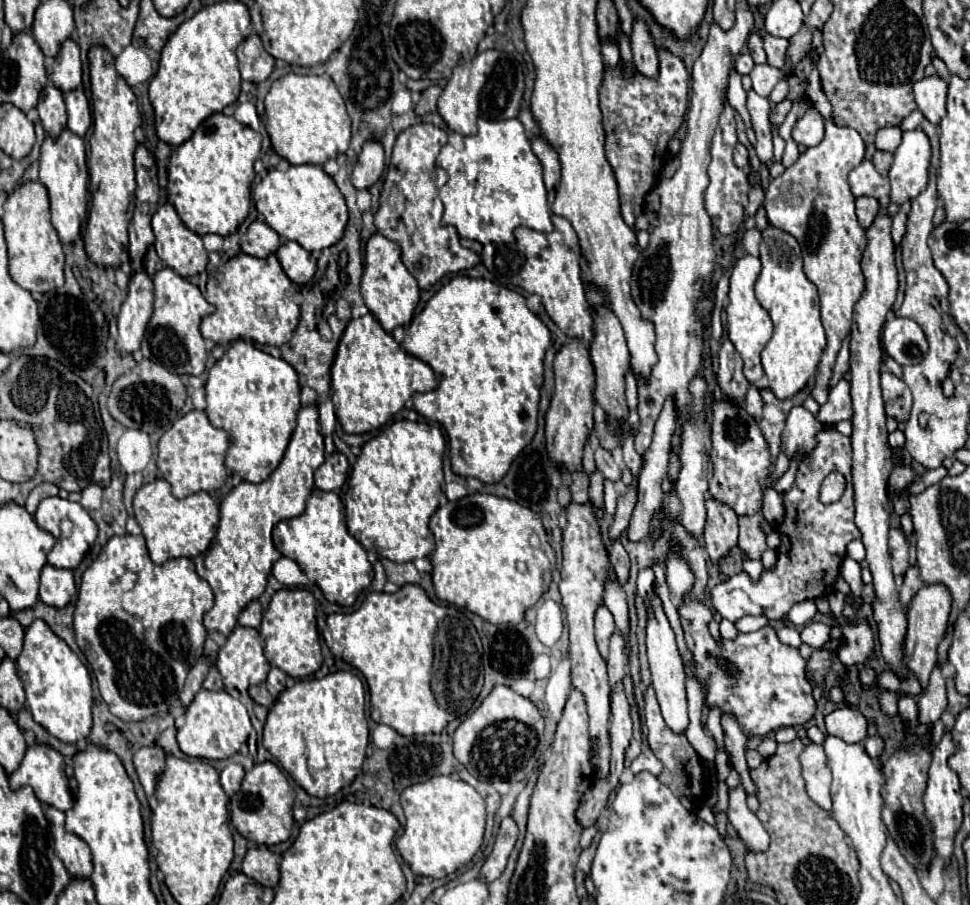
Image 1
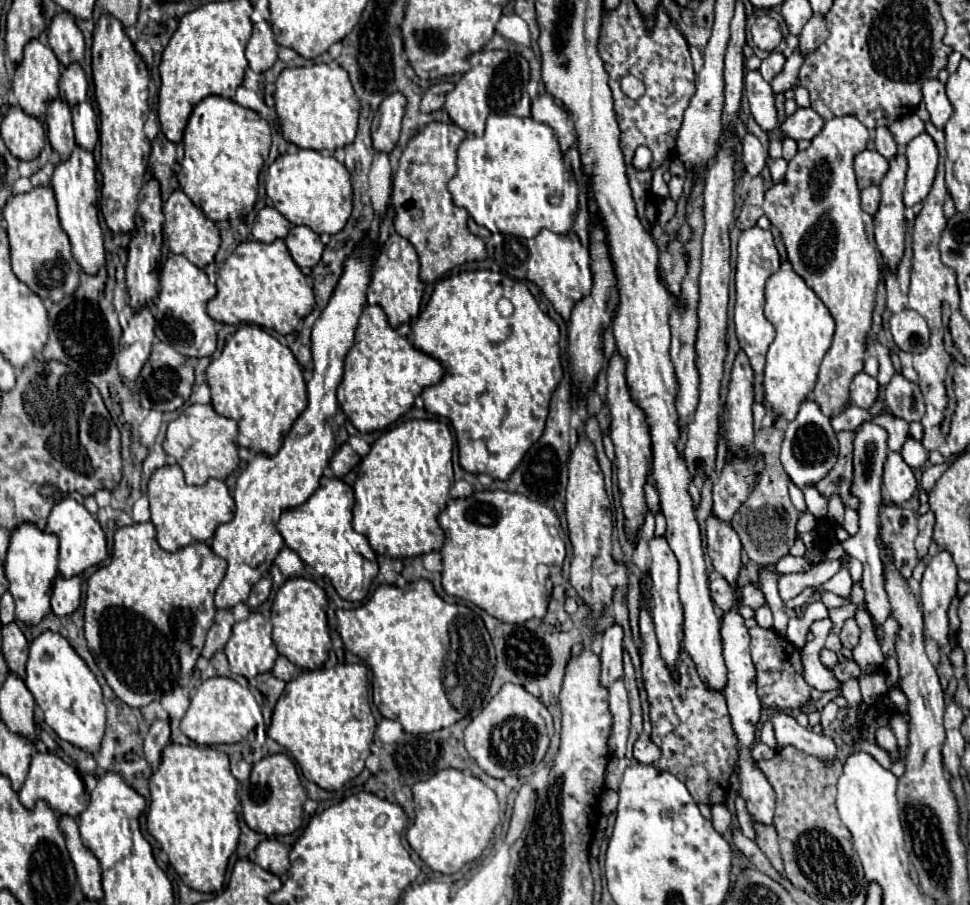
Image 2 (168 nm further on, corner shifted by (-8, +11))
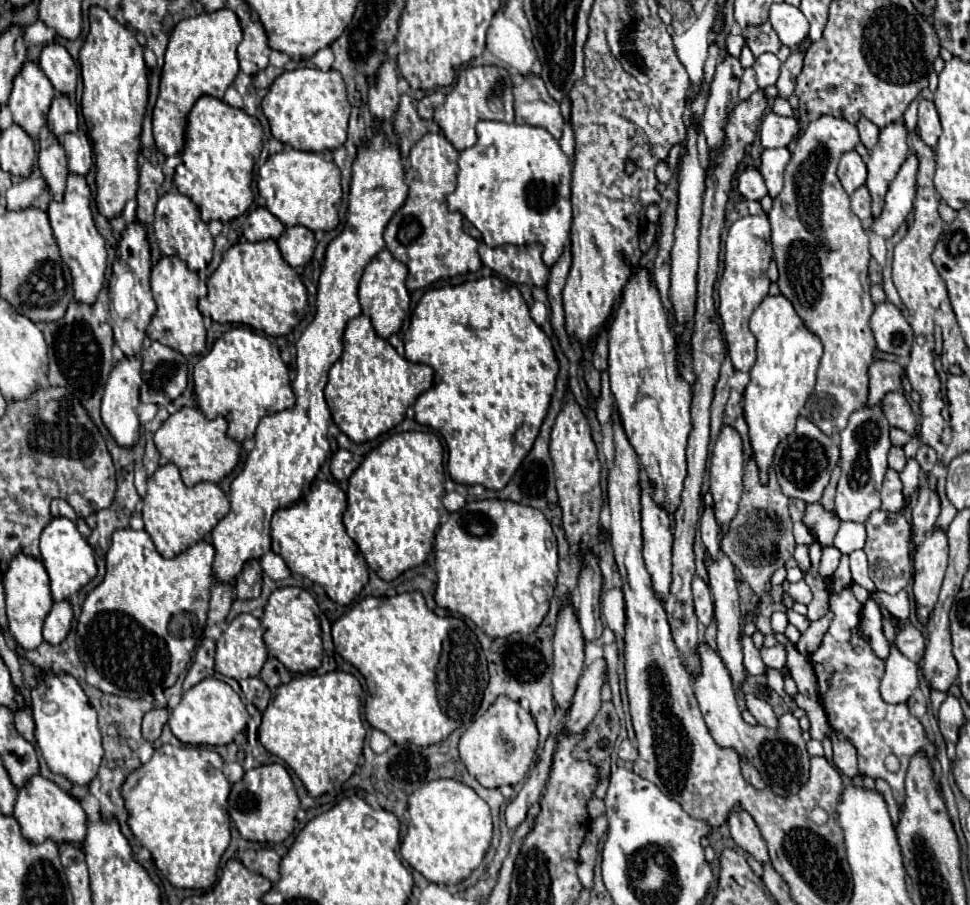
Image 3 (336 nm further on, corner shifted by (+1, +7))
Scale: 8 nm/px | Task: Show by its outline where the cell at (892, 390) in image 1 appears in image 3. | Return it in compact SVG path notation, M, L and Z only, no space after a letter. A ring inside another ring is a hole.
M892 392L884 396L884 412L888 414L888 422L894 428L900 428L908 434L914 434L916 430L916 418L910 410L910 404L906 402L902 392Z

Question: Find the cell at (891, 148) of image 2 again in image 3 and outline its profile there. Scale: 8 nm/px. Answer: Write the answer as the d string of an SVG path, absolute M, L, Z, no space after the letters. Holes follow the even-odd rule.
M864 116L856 122L856 128L858 128L858 134L860 134L862 144L870 150L870 148L876 144L876 138L878 138L880 130L878 130L878 128L868 120L868 118L864 118Z

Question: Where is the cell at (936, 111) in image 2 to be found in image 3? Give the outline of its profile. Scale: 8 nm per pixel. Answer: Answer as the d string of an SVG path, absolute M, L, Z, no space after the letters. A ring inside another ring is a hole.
M920 98L920 108L918 108L918 136L922 138L922 142L926 146L930 146L932 150L936 150L938 144L938 136L940 136L940 120L938 120L938 112L934 102L928 102L924 98Z

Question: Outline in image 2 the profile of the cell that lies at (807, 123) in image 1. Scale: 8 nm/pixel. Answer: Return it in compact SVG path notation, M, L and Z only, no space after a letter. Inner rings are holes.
M799 108L793 116L785 118L781 130L783 130L783 136L795 138L795 140L801 140L801 138L811 140L823 130L823 124L825 120L813 108Z

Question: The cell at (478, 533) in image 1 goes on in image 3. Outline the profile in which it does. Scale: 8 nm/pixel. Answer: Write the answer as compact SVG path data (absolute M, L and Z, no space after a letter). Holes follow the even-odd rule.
M508 500L468 502L462 510L452 512L448 522L440 526L436 534L436 604L470 618L490 638L536 632L548 613L549 598L546 592L554 590L556 574L558 550L552 526L546 516L532 506Z

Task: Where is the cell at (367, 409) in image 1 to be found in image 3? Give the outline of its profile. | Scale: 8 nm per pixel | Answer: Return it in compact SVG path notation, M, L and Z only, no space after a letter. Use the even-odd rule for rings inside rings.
M356 316L344 332L344 354L330 368L324 398L336 426L356 444L370 442L404 420L406 410L434 382L434 370L398 356L388 340L380 338L368 316Z

